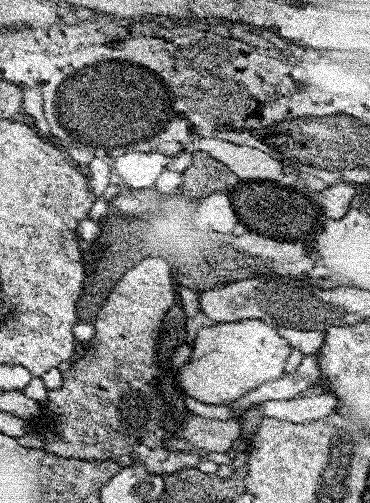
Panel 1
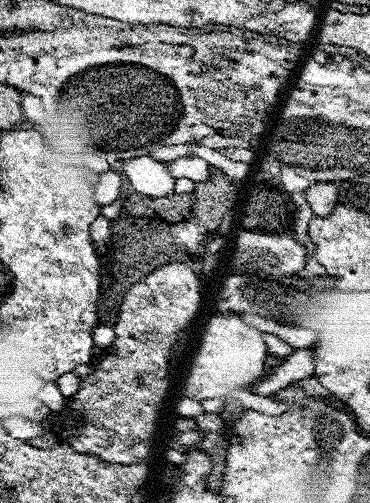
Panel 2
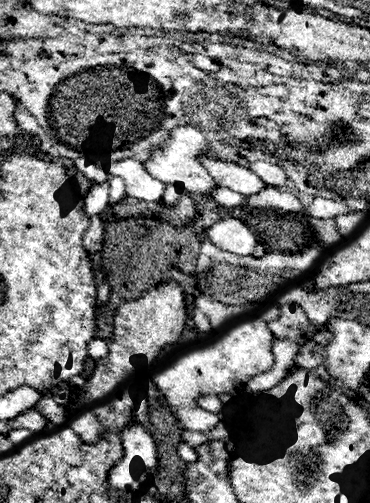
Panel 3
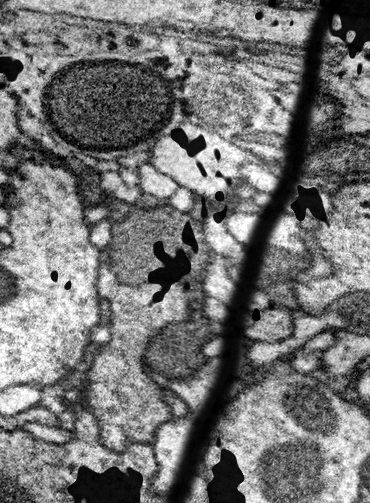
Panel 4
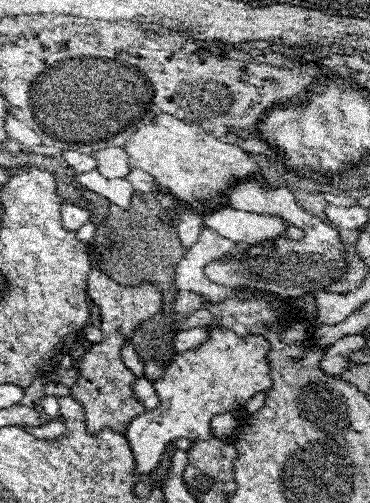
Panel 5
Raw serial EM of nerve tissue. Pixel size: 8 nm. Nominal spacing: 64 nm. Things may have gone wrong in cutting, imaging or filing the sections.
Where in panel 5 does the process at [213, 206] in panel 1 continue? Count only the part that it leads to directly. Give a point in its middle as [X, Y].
[239, 226]

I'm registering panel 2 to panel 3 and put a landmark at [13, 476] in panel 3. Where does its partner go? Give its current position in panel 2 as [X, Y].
[25, 490]

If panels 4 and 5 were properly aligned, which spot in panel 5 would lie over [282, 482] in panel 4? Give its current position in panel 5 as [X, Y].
[304, 488]

